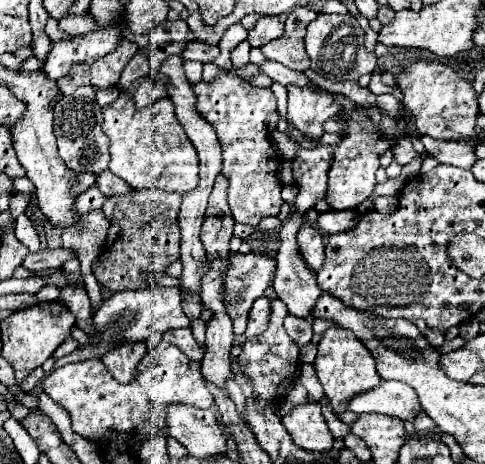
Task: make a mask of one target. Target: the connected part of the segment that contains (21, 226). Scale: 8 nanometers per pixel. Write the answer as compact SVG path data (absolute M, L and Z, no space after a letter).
M20 214L20 216L18 216L14 234L16 234L16 238L18 238L22 244L26 244L26 246L30 248L30 252L38 252L38 250L40 250L40 242L38 242L36 230L32 228L30 220L26 220L26 214Z

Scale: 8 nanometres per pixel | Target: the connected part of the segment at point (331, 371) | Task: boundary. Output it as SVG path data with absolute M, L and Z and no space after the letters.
M328 328L322 334L322 340L318 342L318 354L314 360L314 368L318 372L318 378L324 386L324 394L330 398L334 412L344 412L344 400L350 400L352 396L366 392L380 384L380 376L374 366L374 356L368 352L368 348L350 332L342 328Z

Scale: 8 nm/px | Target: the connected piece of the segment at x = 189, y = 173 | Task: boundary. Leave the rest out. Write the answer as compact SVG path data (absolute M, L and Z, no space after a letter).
M120 94L118 100L104 110L102 130L110 138L108 170L126 180L134 190L160 188L164 192L184 194L198 184L198 156L188 140L182 124L174 114L170 98L156 100L144 110L136 110L132 98Z

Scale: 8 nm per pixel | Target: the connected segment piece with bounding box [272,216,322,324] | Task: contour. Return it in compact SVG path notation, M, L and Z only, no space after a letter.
M294 216L292 220L288 220L282 228L280 228L280 240L282 240L282 246L278 250L278 268L276 268L276 280L272 282L274 290L276 290L276 296L286 302L288 306L288 312L296 318L304 318L308 320L310 324L316 320L312 310L318 302L318 298L322 296L322 290L318 288L316 284L316 276L312 276L312 272L308 272L308 268L304 268L304 264L300 264L300 256L296 256L296 232L298 228L302 226L302 220L300 216Z

